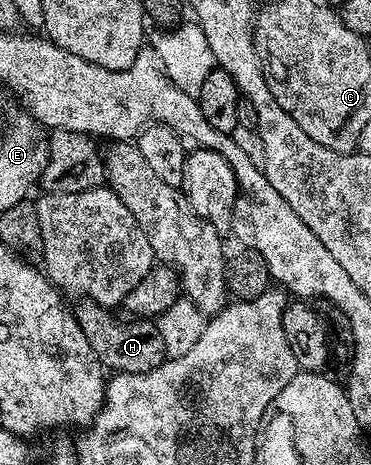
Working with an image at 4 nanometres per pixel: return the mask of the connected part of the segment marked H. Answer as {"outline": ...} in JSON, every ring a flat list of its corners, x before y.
{"outline":[[80,300,74,306,74,313,82,332,86,332,86,340,90,340,90,348,100,358,100,363,109,371,118,374,145,374,158,368,166,361,162,332,158,332,155,321,127,320,123,322,115,318,113,311,106,306,99,306,91,300]]}

